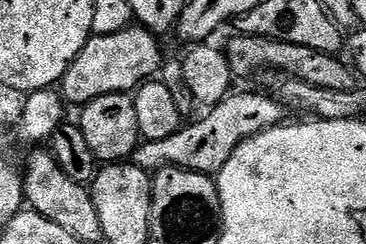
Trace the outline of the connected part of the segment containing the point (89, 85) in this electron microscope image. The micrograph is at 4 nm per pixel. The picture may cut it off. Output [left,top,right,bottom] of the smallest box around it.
[62,24,166,108]

